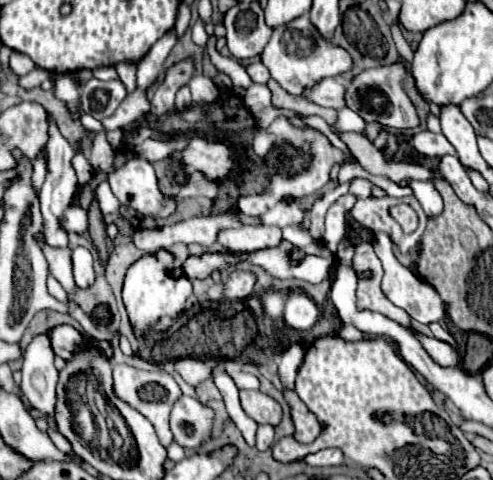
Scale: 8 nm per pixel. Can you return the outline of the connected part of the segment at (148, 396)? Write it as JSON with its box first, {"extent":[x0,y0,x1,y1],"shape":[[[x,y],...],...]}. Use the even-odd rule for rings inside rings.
{"extent":[113,363,181,447],"shape":[[[115,363],[113,365],[113,379],[115,379],[115,393],[123,401],[131,403],[131,407],[135,407],[139,413],[143,413],[153,423],[161,445],[167,447],[173,441],[171,431],[169,431],[169,413],[171,413],[173,401],[177,401],[181,397],[181,389],[179,389],[177,381],[173,379],[173,375],[167,371],[139,371],[135,367]]]}

